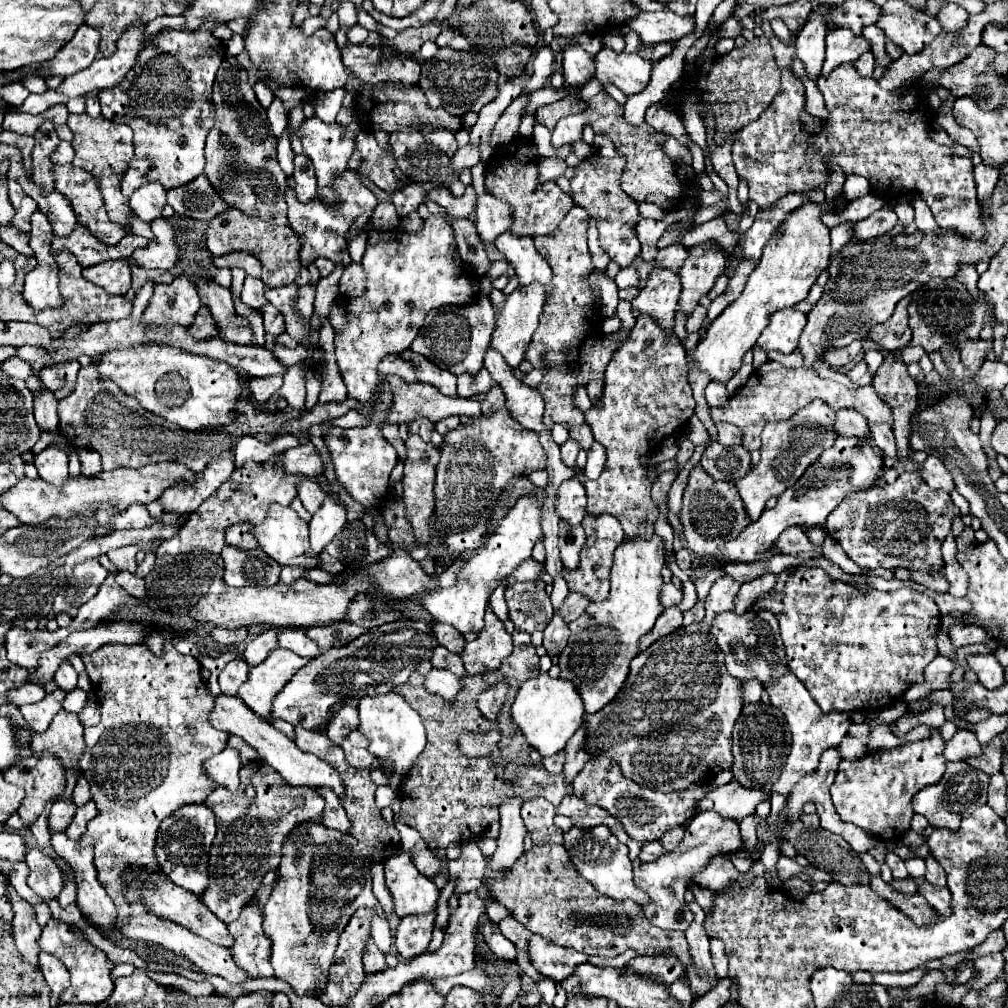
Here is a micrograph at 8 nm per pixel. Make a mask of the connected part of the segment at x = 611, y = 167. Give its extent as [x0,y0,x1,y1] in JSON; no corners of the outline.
[571,154,641,268]

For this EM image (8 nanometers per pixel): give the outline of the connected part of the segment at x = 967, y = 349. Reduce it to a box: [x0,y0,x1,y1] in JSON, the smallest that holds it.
[959,340,993,384]

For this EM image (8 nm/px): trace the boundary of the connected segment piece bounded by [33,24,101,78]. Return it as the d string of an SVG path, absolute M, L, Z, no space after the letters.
M87 24L79 26L75 36L69 44L65 44L53 60L49 60L45 66L45 72L33 72L37 76L71 76L83 68L87 68L95 54L99 52L99 32L95 28L89 28Z

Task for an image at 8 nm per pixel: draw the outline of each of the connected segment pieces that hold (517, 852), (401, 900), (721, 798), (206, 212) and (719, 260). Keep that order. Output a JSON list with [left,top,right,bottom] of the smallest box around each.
[[487,798,525,874],[385,850,437,918],[697,782,769,820],[167,174,227,222],[679,246,729,318]]

